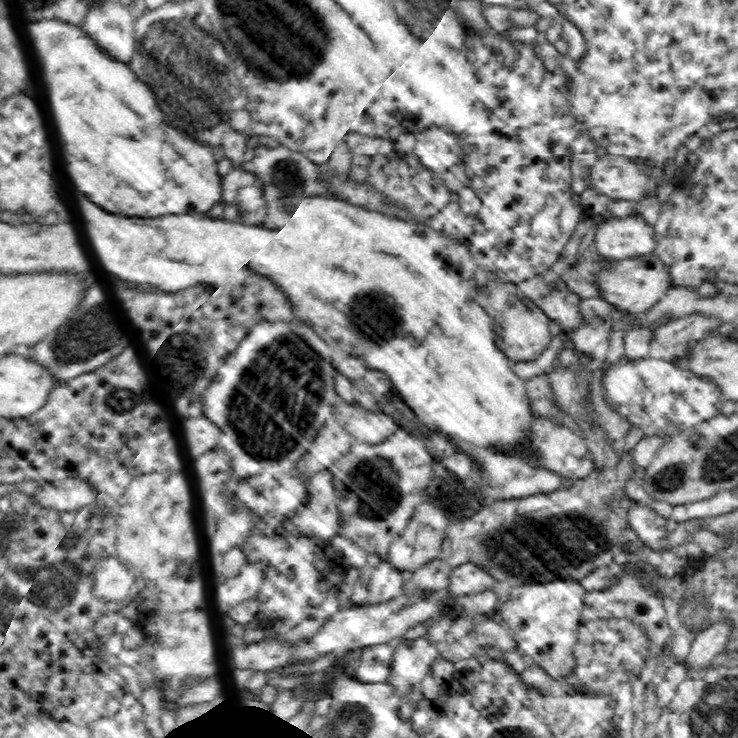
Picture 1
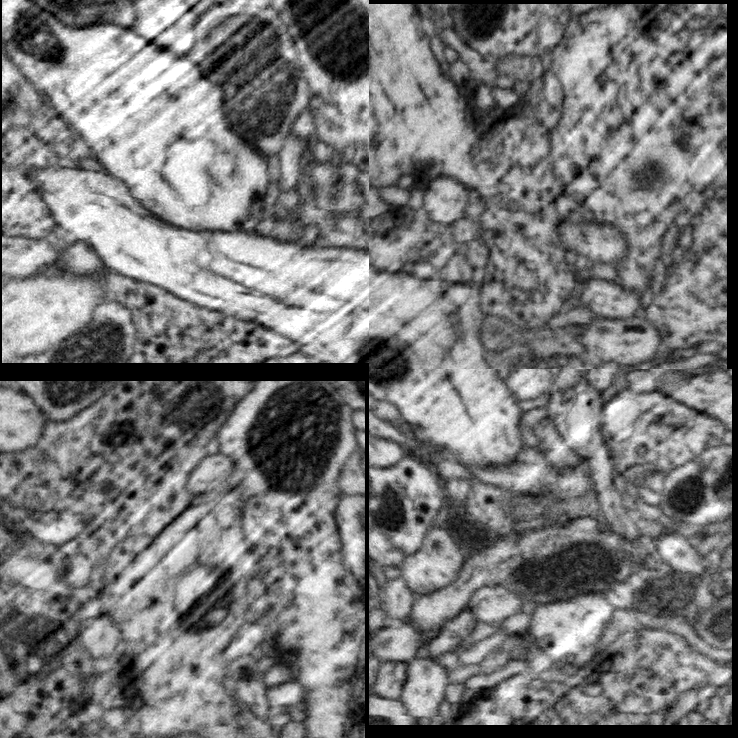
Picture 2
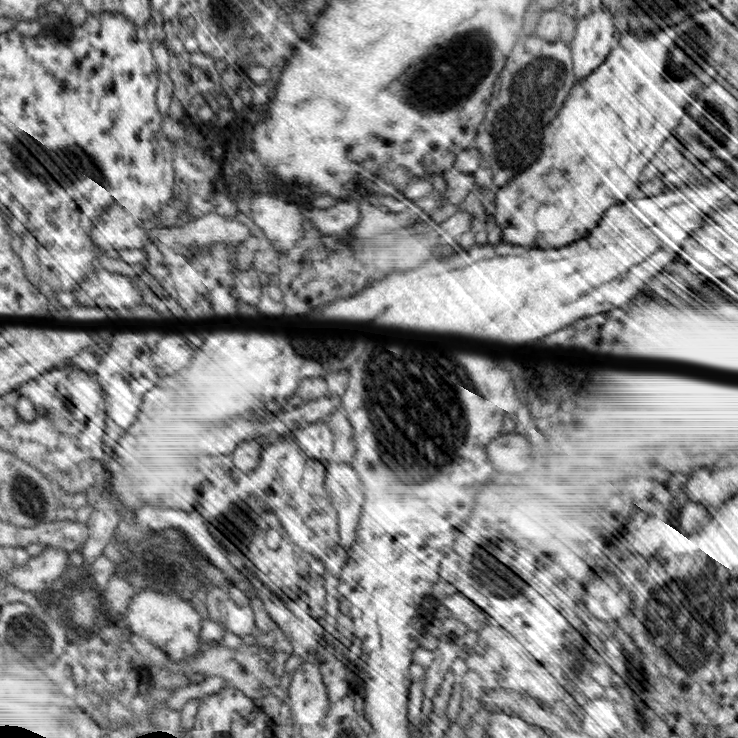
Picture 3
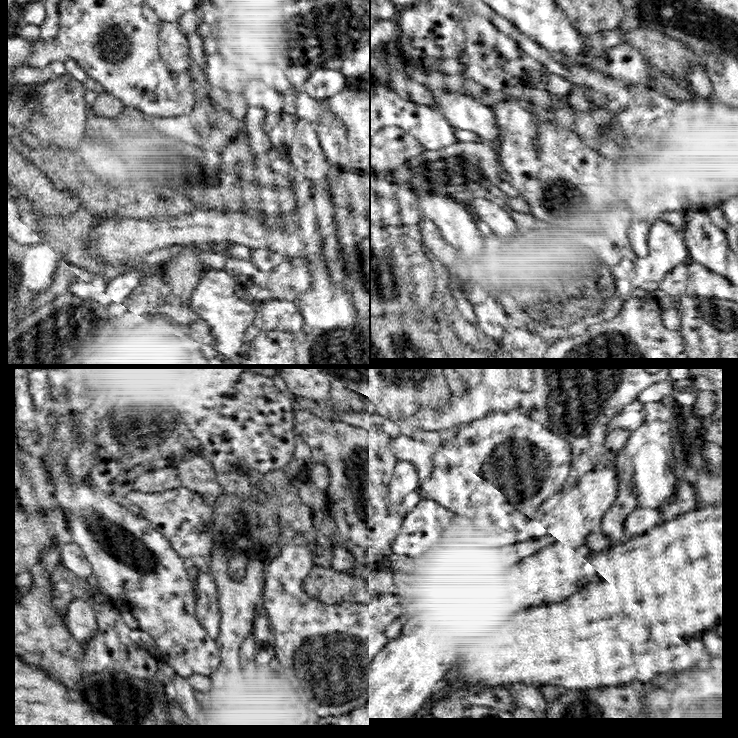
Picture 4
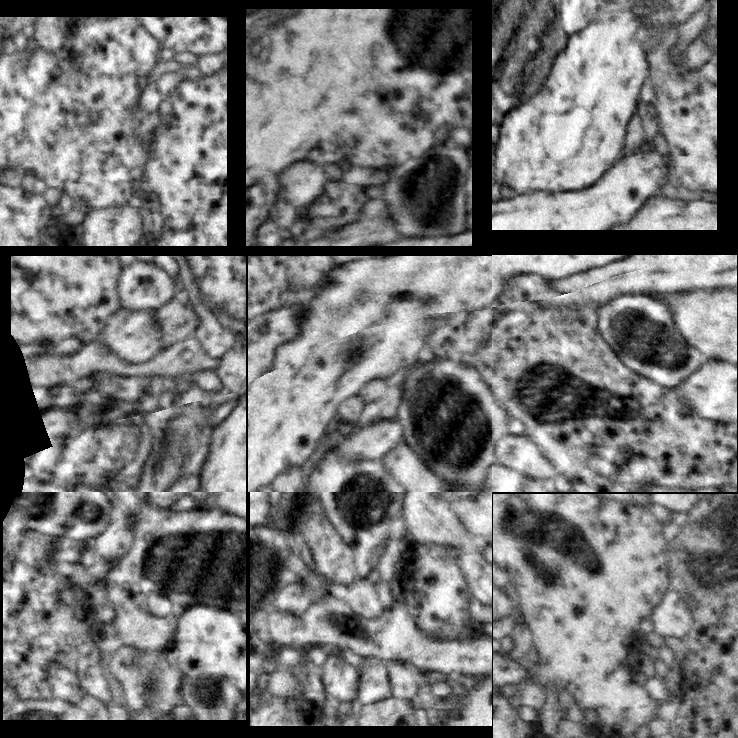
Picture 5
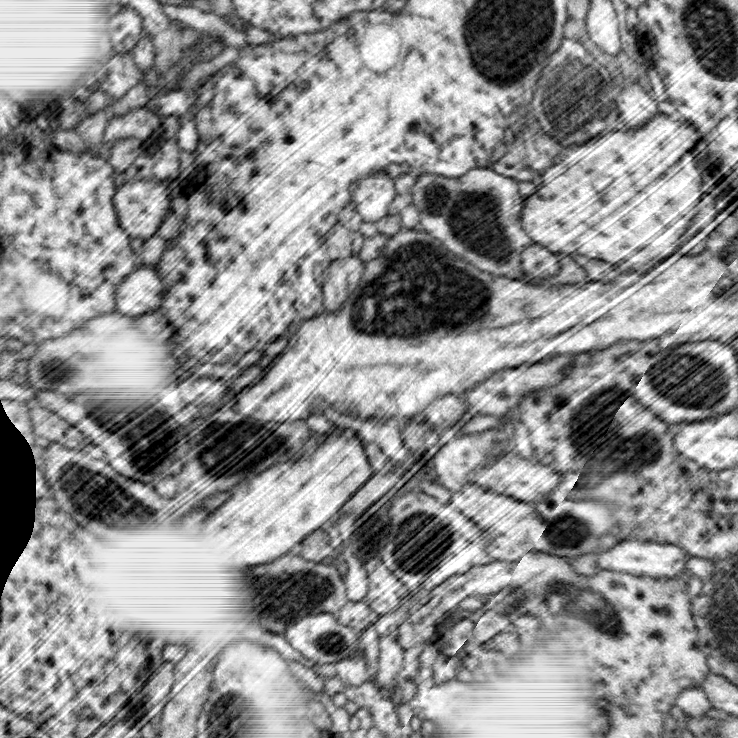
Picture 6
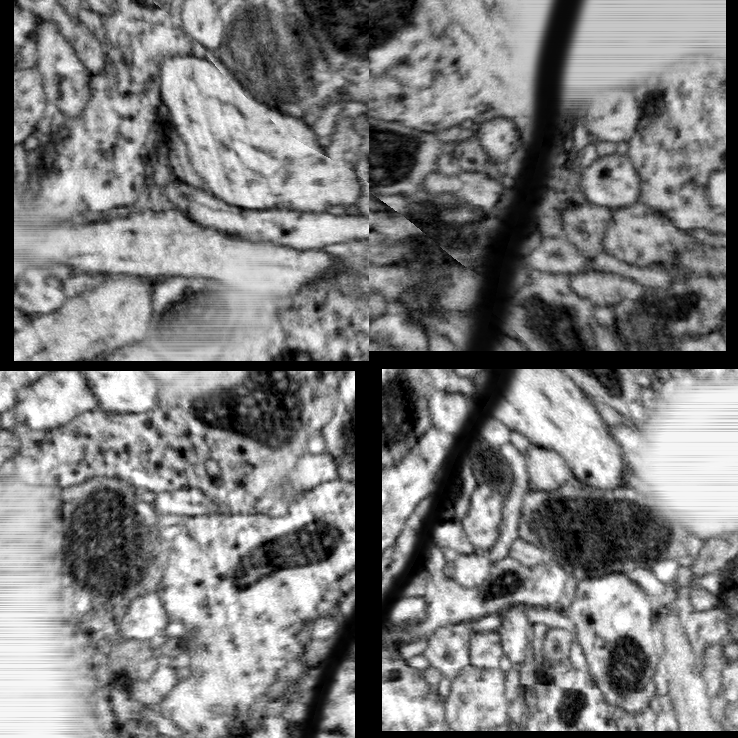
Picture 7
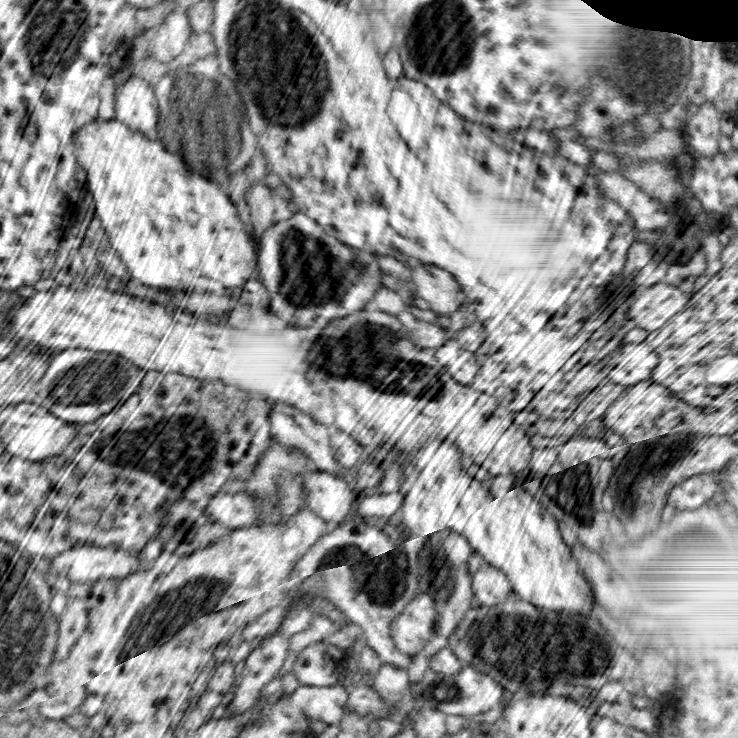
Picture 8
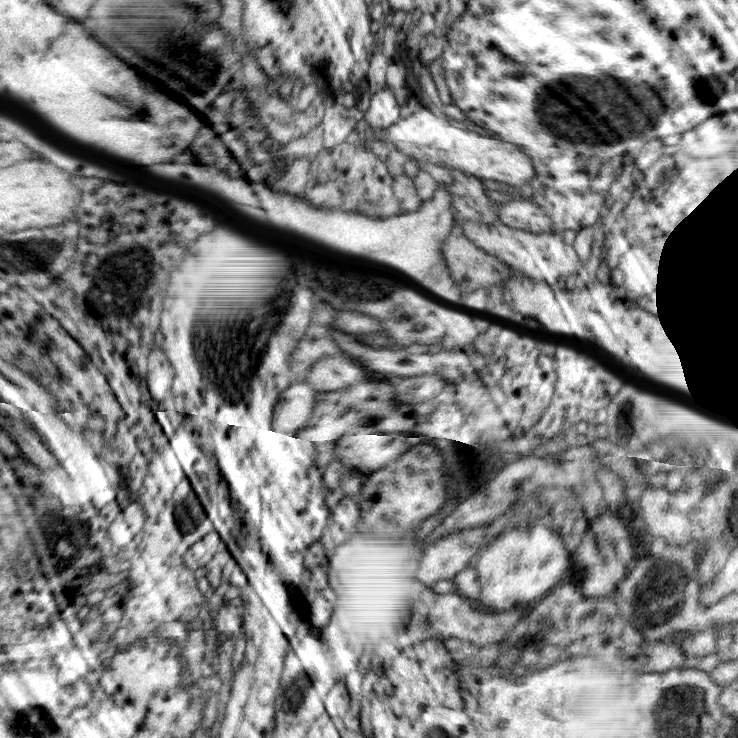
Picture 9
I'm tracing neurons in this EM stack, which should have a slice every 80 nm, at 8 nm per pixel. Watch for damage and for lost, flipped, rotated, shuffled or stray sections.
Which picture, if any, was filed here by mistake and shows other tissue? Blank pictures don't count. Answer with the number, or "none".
4

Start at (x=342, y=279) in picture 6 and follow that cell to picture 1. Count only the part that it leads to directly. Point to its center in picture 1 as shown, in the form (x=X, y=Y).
(x=451, y=222)

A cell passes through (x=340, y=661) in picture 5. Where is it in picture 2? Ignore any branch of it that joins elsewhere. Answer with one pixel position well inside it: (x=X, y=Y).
(x=427, y=686)

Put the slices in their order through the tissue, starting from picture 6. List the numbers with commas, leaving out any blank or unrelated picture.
6, 8, 7, 5, 1, 2, 3, 9

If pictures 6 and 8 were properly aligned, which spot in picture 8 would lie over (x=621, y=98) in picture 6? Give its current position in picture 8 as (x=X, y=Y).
(x=155, y=111)

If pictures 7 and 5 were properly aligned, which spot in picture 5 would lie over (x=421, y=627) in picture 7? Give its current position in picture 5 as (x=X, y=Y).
(x=425, y=654)

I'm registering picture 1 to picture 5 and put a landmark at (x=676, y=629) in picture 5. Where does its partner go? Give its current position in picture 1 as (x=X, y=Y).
(x=101, y=596)

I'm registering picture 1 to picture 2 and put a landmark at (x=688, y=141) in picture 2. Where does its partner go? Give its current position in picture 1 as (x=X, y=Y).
(x=708, y=85)

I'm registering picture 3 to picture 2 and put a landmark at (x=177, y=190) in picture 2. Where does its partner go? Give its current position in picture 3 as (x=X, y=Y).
(x=565, y=215)

